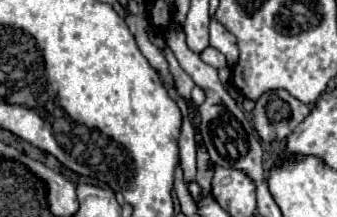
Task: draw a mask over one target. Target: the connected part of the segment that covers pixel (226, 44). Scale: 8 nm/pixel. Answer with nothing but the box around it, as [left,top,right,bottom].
[211,18,239,66]

